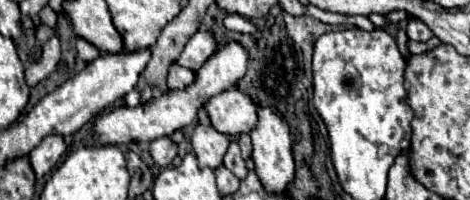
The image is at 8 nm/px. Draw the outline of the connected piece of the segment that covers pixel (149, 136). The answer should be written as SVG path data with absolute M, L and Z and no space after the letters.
M228 43L224 47L220 47L204 65L202 69L196 73L196 79L192 85L188 85L186 89L180 91L166 91L162 97L152 99L150 103L140 103L138 107L118 107L110 113L104 113L96 119L94 123L94 131L98 133L102 143L110 143L110 145L118 145L118 143L130 143L130 141L144 141L150 143L158 137L164 135L172 135L174 131L190 125L196 119L198 109L214 95L228 91L230 87L236 85L238 79L244 77L246 73L246 63L248 63L248 53L242 45L238 43Z

